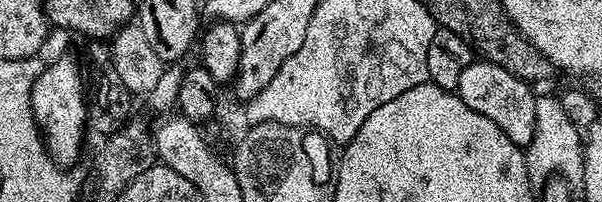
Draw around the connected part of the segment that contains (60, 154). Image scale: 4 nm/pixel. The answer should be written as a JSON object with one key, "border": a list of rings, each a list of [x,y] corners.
{"border":[[[61,58],[42,69],[41,74],[35,80],[31,92],[31,108],[37,121],[37,126],[45,140],[45,146],[49,149],[49,155],[53,161],[62,168],[72,167],[73,161],[81,154],[81,137],[87,134],[87,86],[83,81],[83,70],[76,66],[69,58]]]}

